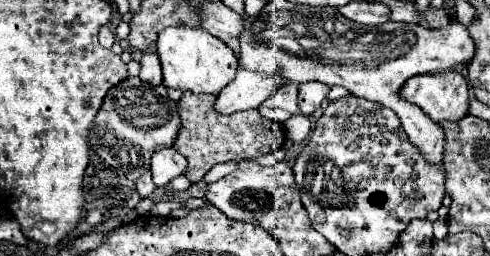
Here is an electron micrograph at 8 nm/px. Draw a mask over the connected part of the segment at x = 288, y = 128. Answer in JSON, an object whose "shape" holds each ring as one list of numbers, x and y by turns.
{"shape":[[294,114,283,124,286,138,292,141,302,141,307,138,310,132,310,120,304,114]]}

